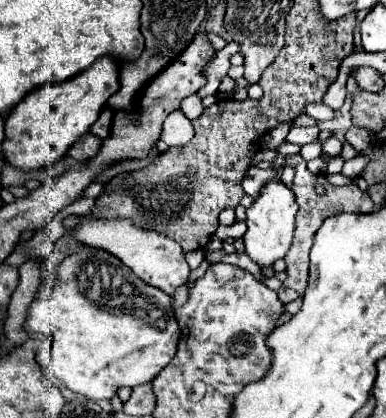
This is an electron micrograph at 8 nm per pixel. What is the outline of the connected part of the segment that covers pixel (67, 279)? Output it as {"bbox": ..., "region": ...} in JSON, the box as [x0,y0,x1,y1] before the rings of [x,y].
{"bbox":[24,247,180,401],"region":[[[80,247],[78,253],[74,253],[74,255],[70,255],[70,257],[64,259],[64,263],[60,265],[60,275],[56,279],[56,285],[52,289],[42,289],[40,297],[30,305],[24,329],[36,331],[36,333],[50,333],[52,339],[54,339],[52,341],[52,361],[50,361],[52,375],[58,381],[62,381],[70,391],[74,391],[78,395],[84,395],[88,399],[96,399],[96,401],[98,399],[112,399],[120,387],[138,387],[138,385],[150,383],[162,371],[162,367],[166,367],[170,363],[170,359],[176,353],[178,339],[180,339],[180,329],[176,325],[176,317],[174,317],[174,309],[172,309],[172,297],[166,295],[164,291],[160,291],[160,289],[144,283],[122,261],[118,261],[110,253],[102,253],[100,249],[90,249],[90,247]]]}

